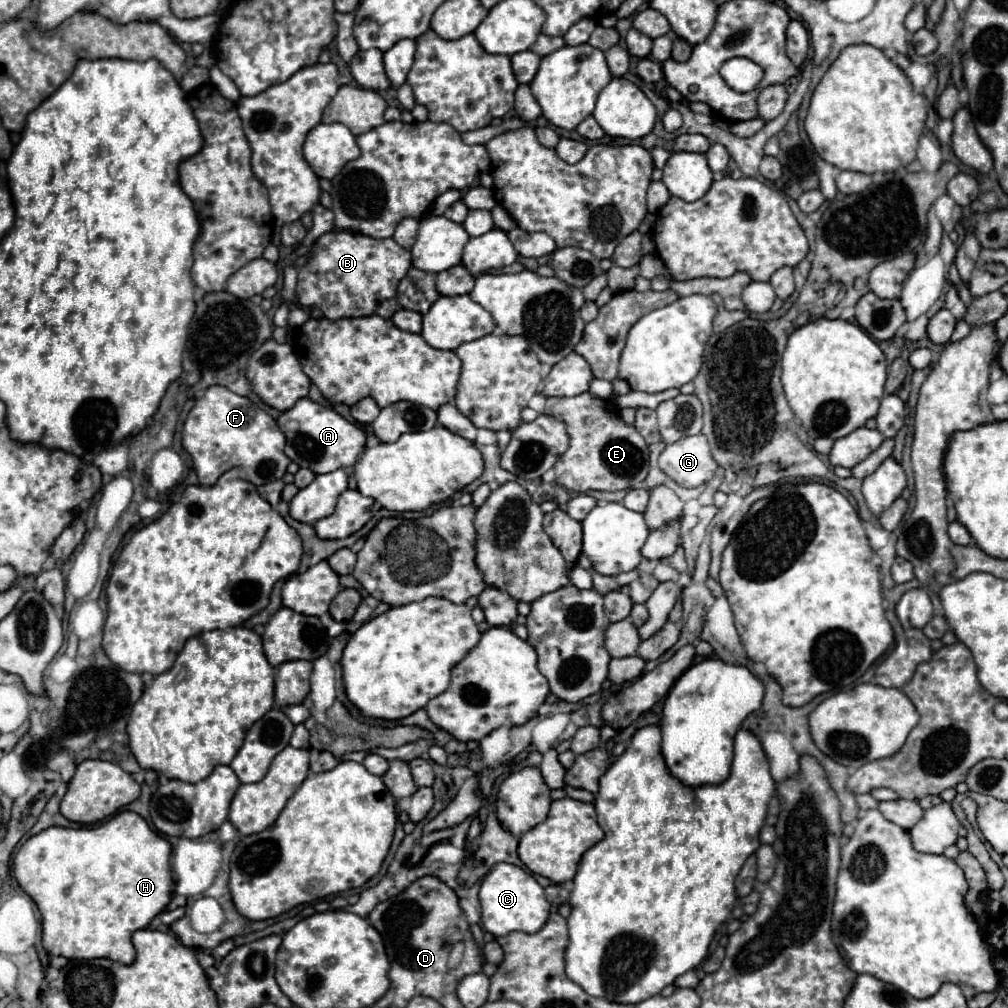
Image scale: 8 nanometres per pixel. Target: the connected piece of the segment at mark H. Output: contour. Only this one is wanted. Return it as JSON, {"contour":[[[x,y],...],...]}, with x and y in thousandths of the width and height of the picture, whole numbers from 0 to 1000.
{"contour":[[[121,805],[95,820],[48,820],[30,830],[14,850],[14,870],[38,898],[42,908],[42,938],[50,947],[67,951],[105,949],[129,957],[135,949],[129,934],[131,926],[147,920],[171,892],[169,848],[171,838],[151,824],[137,807]]]}

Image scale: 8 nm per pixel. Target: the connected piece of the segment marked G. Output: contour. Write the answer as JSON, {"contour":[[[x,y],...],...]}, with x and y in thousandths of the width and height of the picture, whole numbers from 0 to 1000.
{"contour":[[[687,432],[663,441],[657,447],[653,461],[677,483],[692,483],[700,479],[712,463],[698,432]]]}

